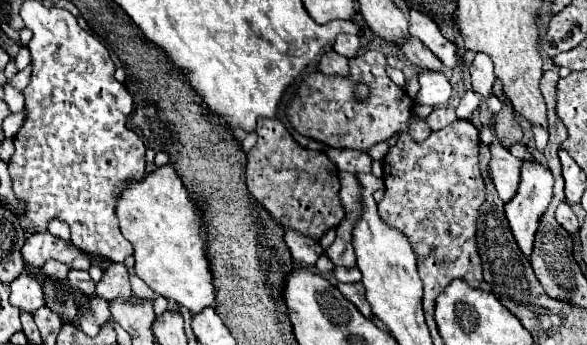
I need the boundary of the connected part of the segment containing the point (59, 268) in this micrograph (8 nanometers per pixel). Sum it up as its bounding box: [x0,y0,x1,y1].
[41,260,69,280]

